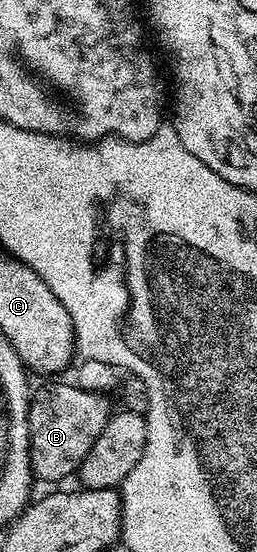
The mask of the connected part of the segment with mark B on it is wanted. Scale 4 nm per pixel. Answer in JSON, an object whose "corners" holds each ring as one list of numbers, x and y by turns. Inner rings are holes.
{"corners":[[50,380,47,386,33,391,28,408,28,436,30,437,30,469,33,477,42,482,58,482,77,475,84,456,88,456,96,436,104,432,112,407,104,394,81,390,73,381]]}

